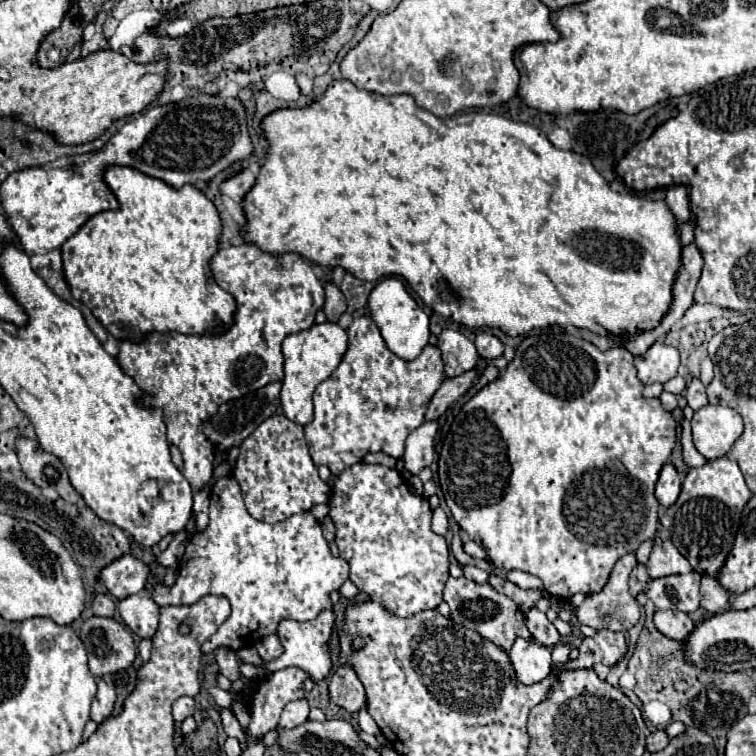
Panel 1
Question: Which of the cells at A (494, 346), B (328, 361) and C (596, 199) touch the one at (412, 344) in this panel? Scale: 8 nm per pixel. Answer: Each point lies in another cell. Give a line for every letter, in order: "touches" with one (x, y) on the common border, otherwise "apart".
A: apart
B: apart
C: touches (385, 276)

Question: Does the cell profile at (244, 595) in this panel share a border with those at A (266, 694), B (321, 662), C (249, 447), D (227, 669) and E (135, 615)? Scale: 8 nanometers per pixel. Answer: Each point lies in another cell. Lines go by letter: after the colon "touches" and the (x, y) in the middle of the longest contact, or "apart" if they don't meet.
A: apart
B: touches (299, 620)
C: touches (253, 516)
D: touches (223, 646)
E: touches (154, 599)

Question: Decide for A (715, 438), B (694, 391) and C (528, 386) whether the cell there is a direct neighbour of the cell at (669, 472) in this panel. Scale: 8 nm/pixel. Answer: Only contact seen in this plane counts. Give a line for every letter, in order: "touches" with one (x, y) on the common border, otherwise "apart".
A: apart
B: apart
C: touches (656, 482)

